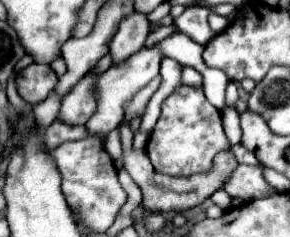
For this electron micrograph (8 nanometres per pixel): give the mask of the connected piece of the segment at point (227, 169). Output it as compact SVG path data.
M122 122L118 126L120 130L120 140L122 140L122 148L124 148L124 168L128 170L128 174L132 176L132 180L140 186L142 190L142 206L150 212L184 212L188 208L194 208L198 204L202 204L206 198L210 198L216 190L224 188L224 184L228 182L230 174L236 170L238 162L236 158L232 156L230 150L224 150L220 152L214 162L212 162L212 168L208 172L202 172L202 174L194 174L194 176L188 176L188 178L170 178L170 176L164 176L164 174L156 174L146 152L136 152L132 150L132 136L134 132L130 130L130 124L128 122Z

